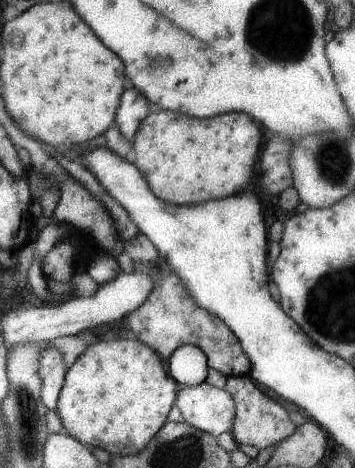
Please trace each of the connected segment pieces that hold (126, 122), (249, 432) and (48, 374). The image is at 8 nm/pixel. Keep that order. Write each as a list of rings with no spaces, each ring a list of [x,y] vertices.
[[[130,85],[126,86],[120,97],[120,106],[118,106],[118,112],[114,116],[112,126],[116,126],[128,142],[133,142],[140,122],[152,109],[148,98],[140,90],[136,90]]]
[[[250,374],[242,377],[228,377],[224,389],[232,394],[236,404],[235,424],[232,425],[231,434],[238,446],[248,444],[248,446],[256,446],[260,451],[294,434],[295,424],[292,422],[289,412],[272,400],[270,396],[264,394],[254,384]]]
[[[46,346],[38,354],[38,376],[42,380],[41,400],[46,408],[54,412],[56,412],[66,371],[64,356],[56,346]]]

